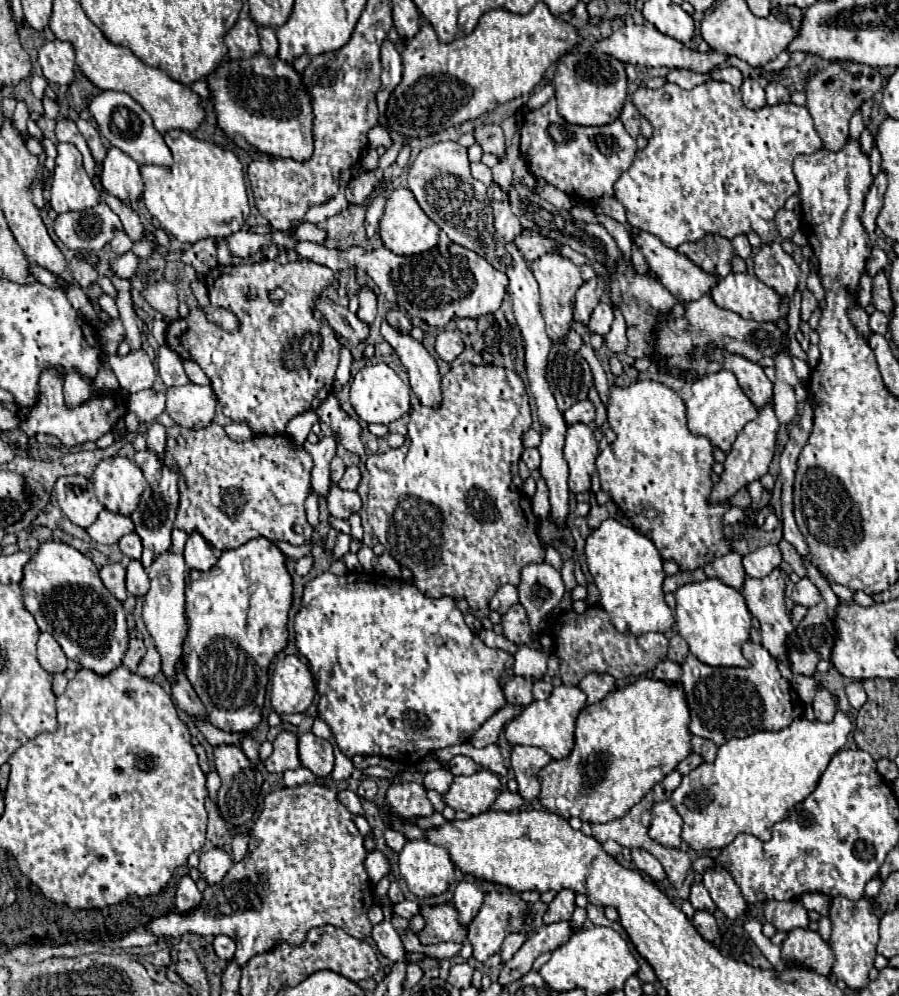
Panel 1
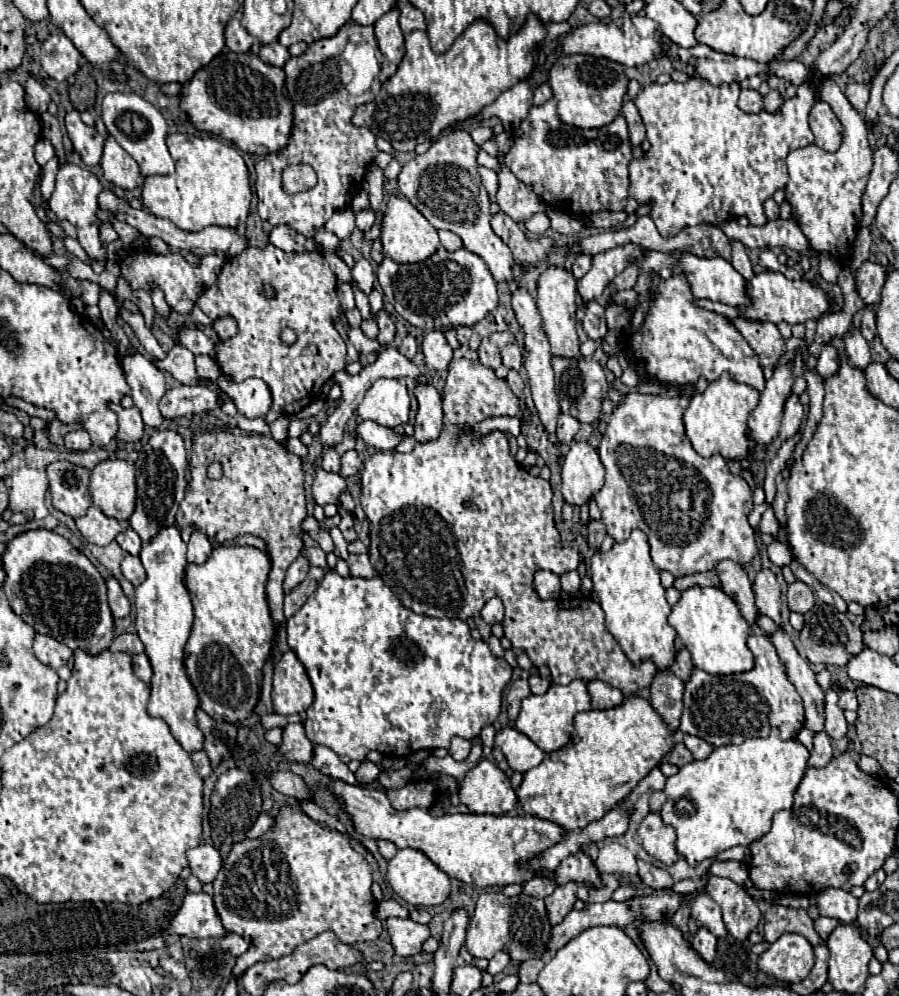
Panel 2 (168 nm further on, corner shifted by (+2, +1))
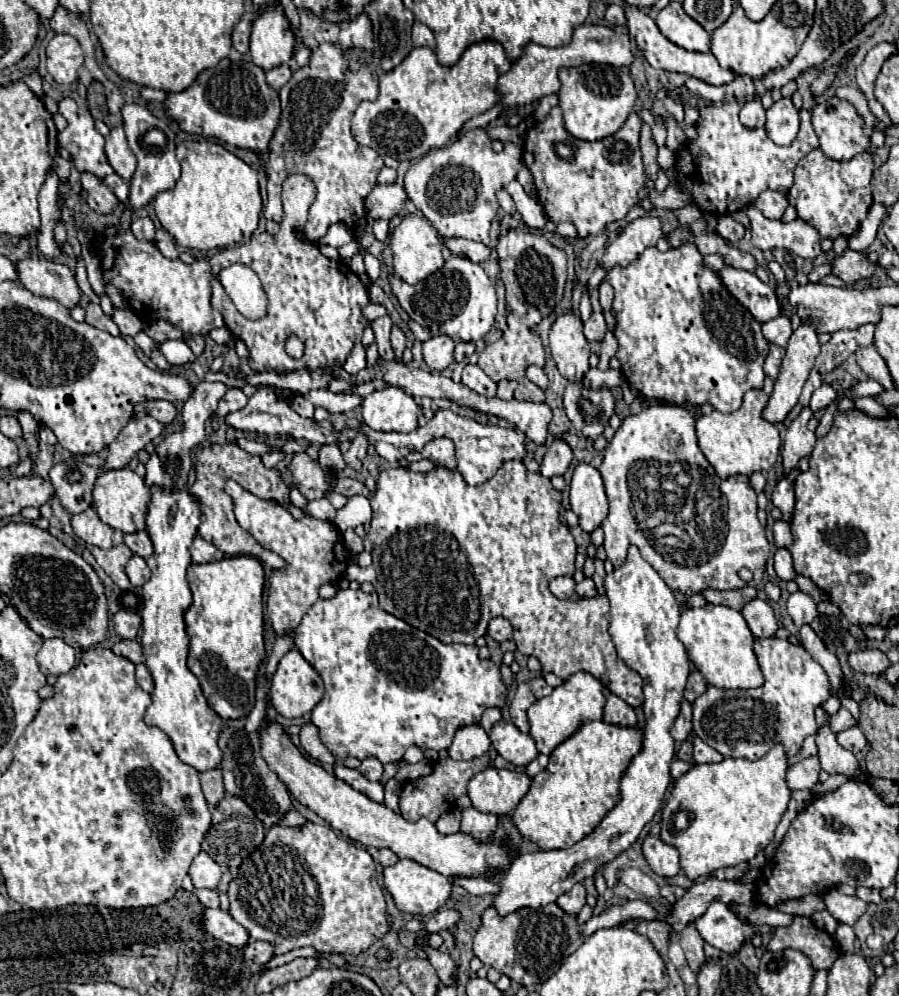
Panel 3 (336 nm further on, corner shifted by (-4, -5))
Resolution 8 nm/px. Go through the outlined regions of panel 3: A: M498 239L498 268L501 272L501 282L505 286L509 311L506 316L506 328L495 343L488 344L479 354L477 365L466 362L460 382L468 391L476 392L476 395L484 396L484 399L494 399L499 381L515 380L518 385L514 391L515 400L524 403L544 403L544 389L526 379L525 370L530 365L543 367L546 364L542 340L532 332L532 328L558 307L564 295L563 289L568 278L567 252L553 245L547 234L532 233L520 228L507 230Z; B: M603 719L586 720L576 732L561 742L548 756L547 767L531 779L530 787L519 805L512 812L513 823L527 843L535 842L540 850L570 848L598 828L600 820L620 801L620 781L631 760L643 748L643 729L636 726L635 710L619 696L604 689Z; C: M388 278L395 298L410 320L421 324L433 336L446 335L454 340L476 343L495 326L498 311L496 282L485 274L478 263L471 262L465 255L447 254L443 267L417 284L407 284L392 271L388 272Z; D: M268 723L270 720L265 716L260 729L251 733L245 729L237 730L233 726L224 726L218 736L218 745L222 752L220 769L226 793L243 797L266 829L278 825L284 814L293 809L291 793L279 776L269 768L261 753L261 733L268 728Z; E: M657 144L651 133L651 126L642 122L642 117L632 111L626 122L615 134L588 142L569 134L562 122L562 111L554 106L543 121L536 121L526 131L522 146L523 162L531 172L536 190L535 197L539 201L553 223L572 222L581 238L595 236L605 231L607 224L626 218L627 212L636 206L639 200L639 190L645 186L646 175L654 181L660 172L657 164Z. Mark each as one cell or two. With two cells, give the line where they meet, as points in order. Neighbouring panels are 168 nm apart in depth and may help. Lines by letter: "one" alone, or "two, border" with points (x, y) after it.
A: two, border (477, 365), (487, 374), (496, 383)
B: two, border (601, 721), (618, 724), (635, 726)
C: one
D: one
E: two, border (642, 122), (639, 130), (639, 148), (641, 162), (646, 174)

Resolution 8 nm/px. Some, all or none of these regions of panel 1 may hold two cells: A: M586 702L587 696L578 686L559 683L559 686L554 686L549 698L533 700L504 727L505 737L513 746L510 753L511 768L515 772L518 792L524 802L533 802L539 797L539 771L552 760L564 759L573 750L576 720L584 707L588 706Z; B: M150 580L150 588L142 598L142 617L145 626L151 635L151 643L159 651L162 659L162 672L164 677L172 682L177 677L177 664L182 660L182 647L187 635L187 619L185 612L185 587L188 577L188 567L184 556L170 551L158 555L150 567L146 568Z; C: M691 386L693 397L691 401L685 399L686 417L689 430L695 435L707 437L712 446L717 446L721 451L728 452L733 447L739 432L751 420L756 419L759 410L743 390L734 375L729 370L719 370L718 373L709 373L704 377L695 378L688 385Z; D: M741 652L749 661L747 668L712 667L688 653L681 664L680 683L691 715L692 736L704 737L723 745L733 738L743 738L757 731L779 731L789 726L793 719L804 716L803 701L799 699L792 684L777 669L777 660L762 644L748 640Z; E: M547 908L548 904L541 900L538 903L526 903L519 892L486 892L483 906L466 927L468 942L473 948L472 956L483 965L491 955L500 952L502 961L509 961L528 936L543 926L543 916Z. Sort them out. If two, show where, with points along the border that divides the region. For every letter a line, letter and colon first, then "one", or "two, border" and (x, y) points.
A: two, border (513, 746), (515, 744), (536, 746), (541, 748), (552, 759)
B: one
C: one
D: one
E: two, border (528, 935), (525, 932), (511, 932), (502, 941), (499, 947), (500, 951)

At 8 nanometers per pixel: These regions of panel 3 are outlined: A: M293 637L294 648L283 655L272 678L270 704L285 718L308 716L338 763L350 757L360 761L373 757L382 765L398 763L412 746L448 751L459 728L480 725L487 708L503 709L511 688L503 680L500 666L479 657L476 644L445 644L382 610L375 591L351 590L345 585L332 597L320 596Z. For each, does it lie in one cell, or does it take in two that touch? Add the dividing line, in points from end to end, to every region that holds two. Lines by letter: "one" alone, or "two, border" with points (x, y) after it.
A: two, border (294, 647), (314, 669), (323, 683), (324, 693), (308, 716)

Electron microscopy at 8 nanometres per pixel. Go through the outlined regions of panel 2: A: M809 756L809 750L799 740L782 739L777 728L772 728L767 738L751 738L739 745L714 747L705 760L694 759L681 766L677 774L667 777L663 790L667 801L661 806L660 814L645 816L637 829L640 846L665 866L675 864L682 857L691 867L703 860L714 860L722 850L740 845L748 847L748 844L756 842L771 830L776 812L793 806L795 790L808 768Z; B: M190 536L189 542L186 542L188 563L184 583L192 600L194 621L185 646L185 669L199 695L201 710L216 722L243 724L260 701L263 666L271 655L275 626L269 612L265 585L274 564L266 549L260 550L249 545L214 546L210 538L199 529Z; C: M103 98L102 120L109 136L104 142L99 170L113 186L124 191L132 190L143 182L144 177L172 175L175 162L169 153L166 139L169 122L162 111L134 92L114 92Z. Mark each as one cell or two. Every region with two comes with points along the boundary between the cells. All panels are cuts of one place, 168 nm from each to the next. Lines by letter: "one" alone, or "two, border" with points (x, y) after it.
A: two, border (659, 814), (662, 820), (674, 829), (674, 845), (680, 856)
B: two, border (214, 546), (205, 561), (201, 563), (188, 563)
C: two, border (109, 135), (133, 158), (143, 177)

